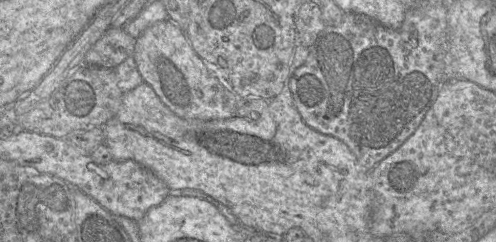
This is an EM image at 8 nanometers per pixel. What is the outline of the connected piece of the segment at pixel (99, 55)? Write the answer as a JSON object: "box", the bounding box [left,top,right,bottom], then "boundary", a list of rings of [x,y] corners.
{"box":[84,27,136,69],"boundary":[[[109,27],[103,36],[87,51],[84,63],[114,69],[133,55],[136,38],[122,28]]]}

